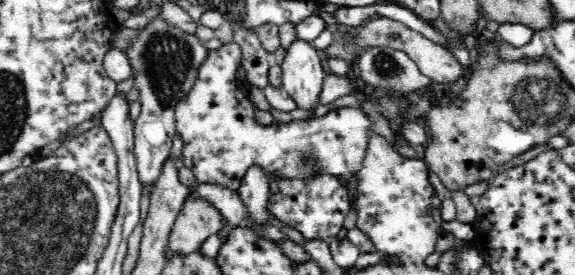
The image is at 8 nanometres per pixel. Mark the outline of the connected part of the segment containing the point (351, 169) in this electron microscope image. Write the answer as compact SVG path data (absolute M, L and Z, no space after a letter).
M234 45L212 50L210 57L202 64L198 74L198 79L193 85L193 90L188 95L186 103L180 103L176 109L177 131L183 137L183 149L181 156L183 163L200 184L212 184L220 186L222 189L230 190L234 194L239 193L242 180L248 175L252 167L263 171L271 183L294 181L308 182L316 178L334 177L342 186L350 187L356 177L365 166L365 157L369 153L369 145L372 142L372 117L364 113L363 109L354 107L340 107L330 111L324 117L308 118L308 121L280 121L278 125L260 125L254 115L256 111L248 103L248 93L244 95L240 91L238 82L238 71L236 63L241 57L241 49Z

